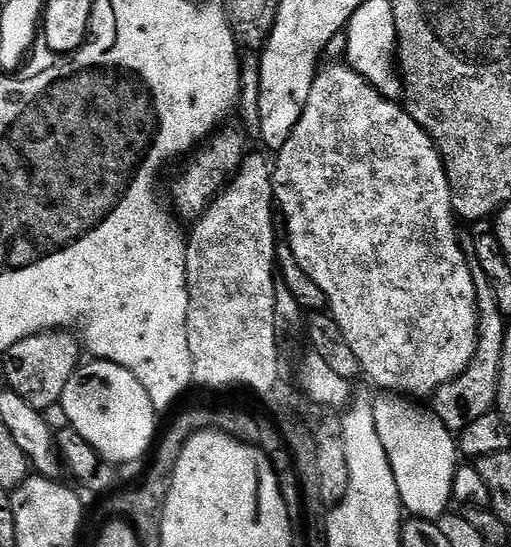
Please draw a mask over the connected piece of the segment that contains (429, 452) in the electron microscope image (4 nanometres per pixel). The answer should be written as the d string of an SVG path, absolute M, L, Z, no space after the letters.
M387 391L379 396L372 405L374 421L392 464L401 505L412 517L445 516L450 509L448 504L454 501L452 488L458 468L458 441L453 430L447 429L431 408L424 406L423 409L419 400Z

